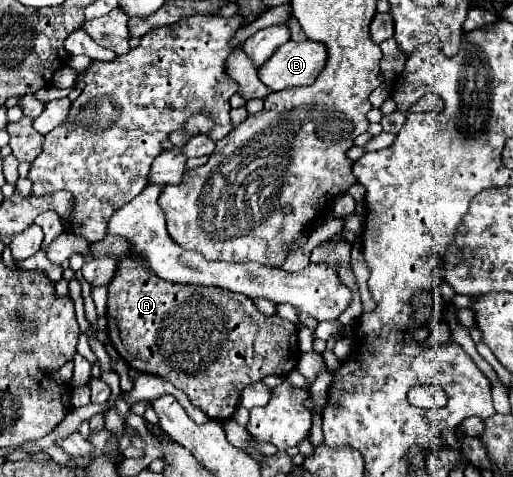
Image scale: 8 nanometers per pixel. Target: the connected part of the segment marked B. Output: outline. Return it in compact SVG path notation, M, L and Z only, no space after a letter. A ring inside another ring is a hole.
M293 42L279 46L273 56L259 68L259 80L271 90L309 86L323 70L327 48L319 42Z

